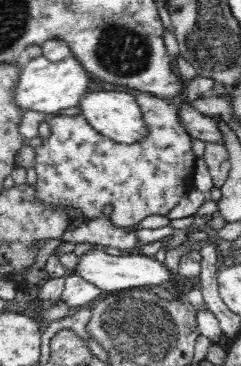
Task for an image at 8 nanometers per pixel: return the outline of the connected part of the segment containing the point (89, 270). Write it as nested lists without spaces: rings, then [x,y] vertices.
[[[96,246],[95,249],[83,254],[79,258],[78,266],[74,270],[65,269],[65,274],[77,274],[81,276],[81,278],[97,286],[104,294],[129,288],[147,288],[152,285],[172,289],[175,283],[175,278],[173,279],[171,271],[154,256],[131,253],[122,256],[113,256],[103,252],[101,246]]]

